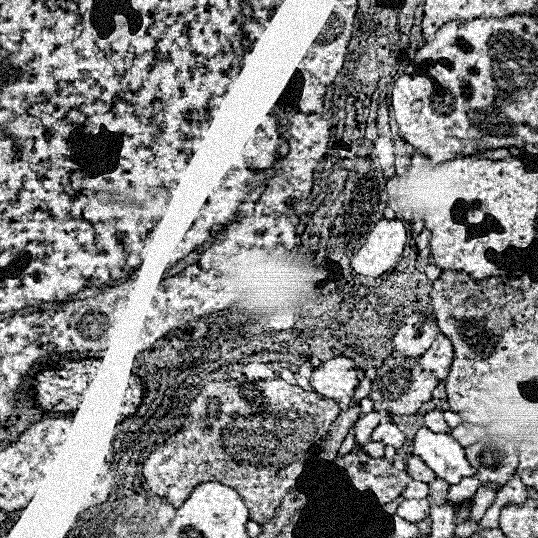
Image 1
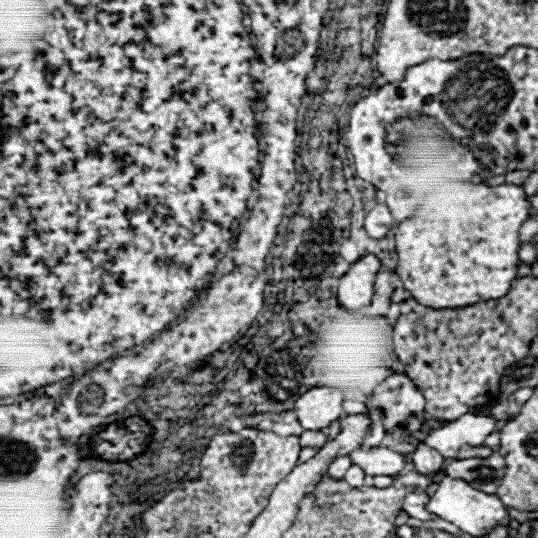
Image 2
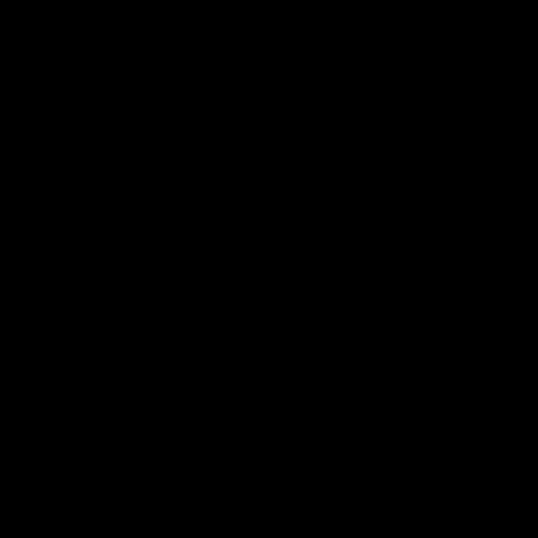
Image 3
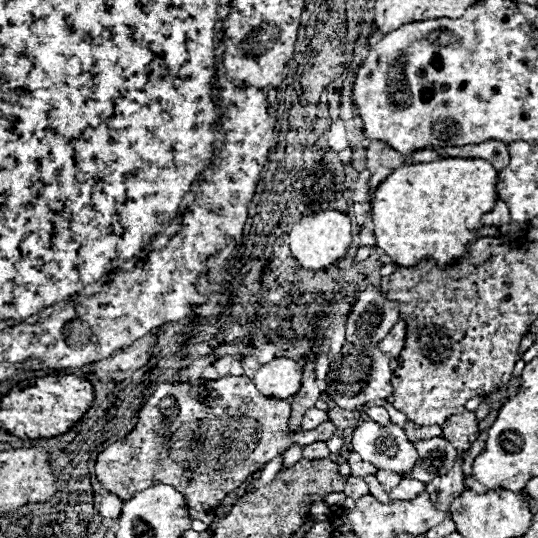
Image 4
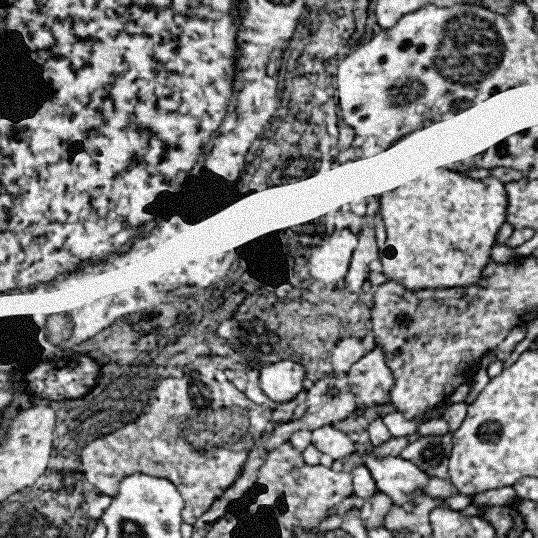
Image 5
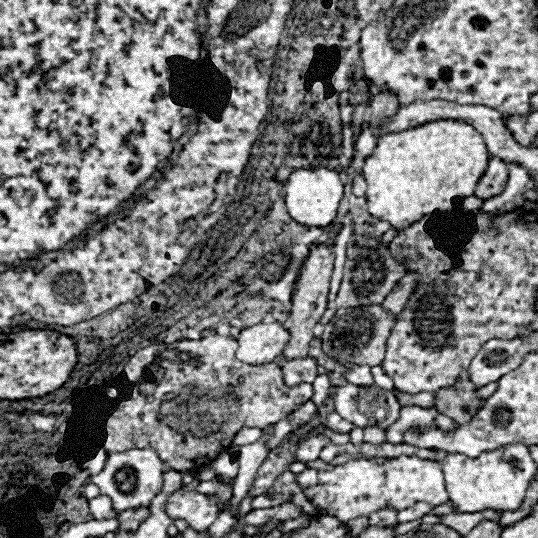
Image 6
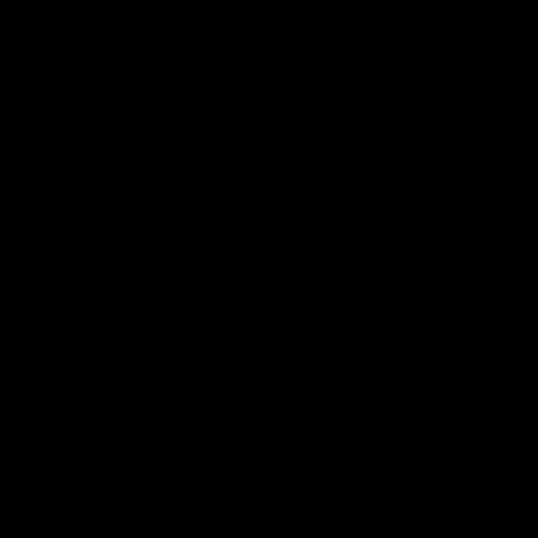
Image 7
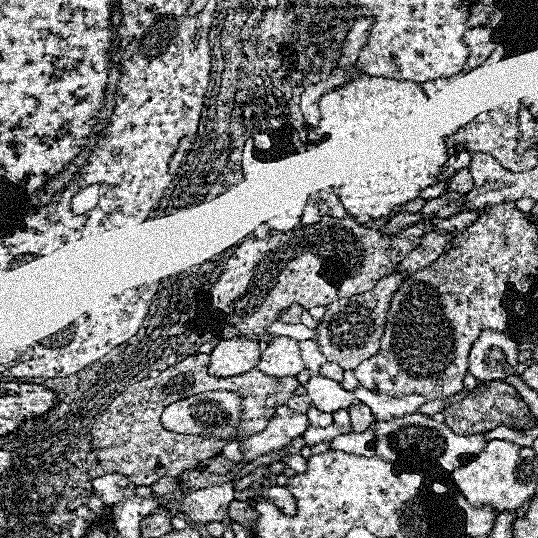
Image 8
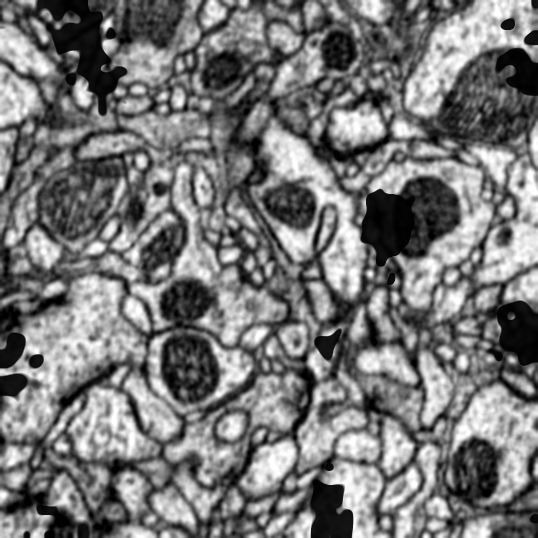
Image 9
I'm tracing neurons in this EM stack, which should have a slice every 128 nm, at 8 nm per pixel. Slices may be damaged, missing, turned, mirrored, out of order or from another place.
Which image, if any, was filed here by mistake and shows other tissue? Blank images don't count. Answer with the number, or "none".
9

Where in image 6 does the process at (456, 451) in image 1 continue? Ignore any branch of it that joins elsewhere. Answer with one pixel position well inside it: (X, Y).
(371, 407)

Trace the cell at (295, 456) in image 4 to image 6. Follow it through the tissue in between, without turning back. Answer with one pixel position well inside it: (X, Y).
(250, 457)

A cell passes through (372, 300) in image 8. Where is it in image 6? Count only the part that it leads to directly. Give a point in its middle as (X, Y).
(357, 337)

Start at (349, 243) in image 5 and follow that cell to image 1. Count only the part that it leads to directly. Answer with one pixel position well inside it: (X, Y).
(385, 245)

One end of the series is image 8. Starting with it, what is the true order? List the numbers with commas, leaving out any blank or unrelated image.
8, 6, 4, 1, 5, 2

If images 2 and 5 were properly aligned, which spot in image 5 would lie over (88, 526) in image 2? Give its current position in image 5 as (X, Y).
(40, 460)

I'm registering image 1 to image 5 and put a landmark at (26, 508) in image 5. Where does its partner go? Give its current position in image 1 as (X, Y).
(100, 536)

